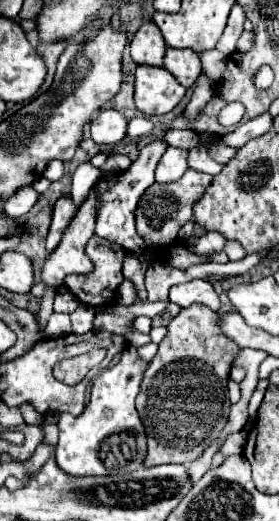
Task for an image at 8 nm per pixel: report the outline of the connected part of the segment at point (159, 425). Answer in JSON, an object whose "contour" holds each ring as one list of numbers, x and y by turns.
{"contour":[[205,305,181,309,167,325,167,335,151,359,137,397,137,411,147,433,145,467,161,463,191,463,215,441,229,417,227,377,239,347,217,325,217,313]]}

